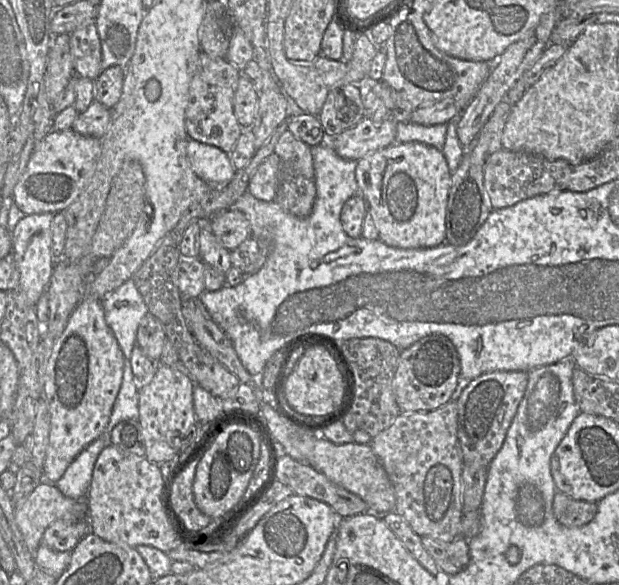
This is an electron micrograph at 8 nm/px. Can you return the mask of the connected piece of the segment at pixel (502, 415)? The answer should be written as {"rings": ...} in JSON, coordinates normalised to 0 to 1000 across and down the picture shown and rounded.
{"rings":[[[796,634],[753,656],[738,687],[738,745],[748,791],[790,798],[816,752],[853,655],[853,636]]]}

